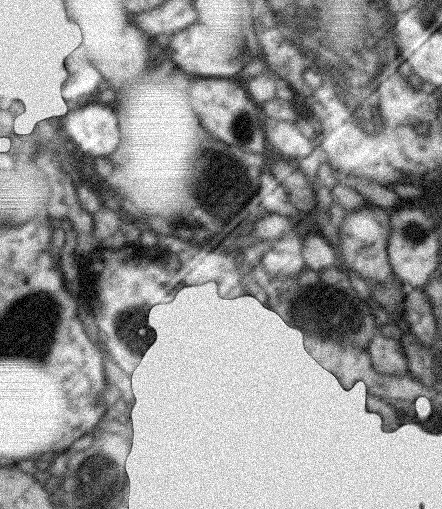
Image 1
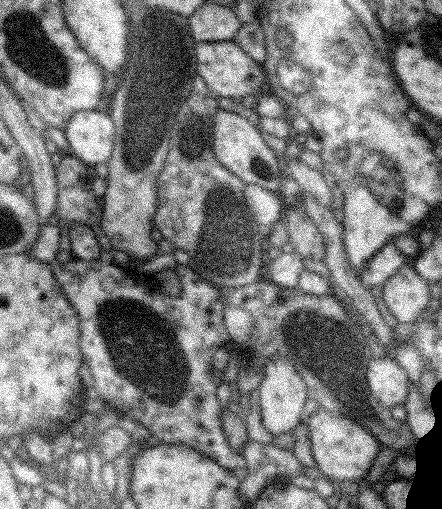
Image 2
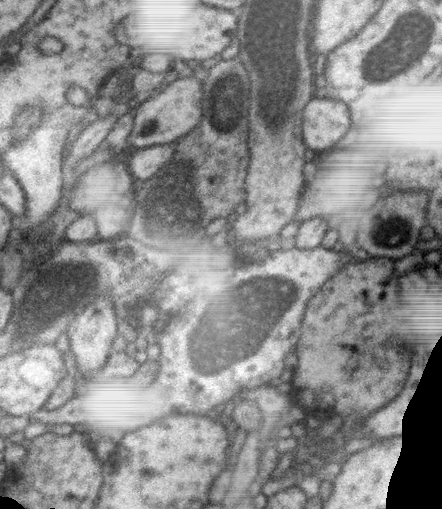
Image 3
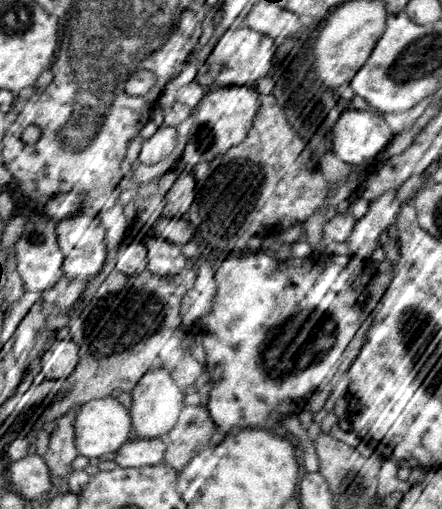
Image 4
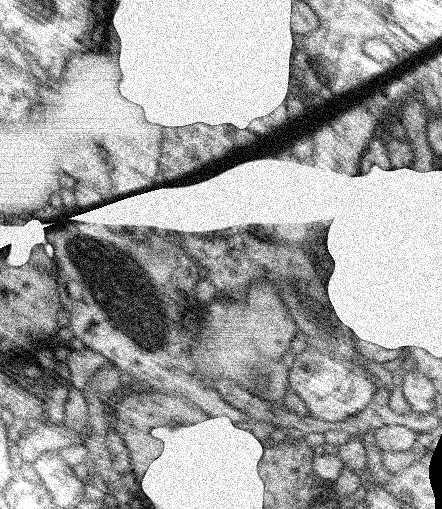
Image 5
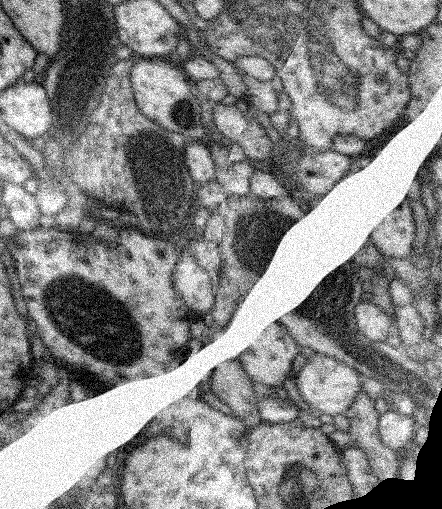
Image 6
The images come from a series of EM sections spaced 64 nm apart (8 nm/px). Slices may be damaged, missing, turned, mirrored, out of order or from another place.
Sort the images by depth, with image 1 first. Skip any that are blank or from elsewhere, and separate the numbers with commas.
1, 4, 6, 2, 3, 5

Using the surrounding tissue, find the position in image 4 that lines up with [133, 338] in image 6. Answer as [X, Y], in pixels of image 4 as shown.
[259, 357]

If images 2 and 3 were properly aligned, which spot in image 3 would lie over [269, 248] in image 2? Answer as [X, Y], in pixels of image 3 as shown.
[132, 202]

